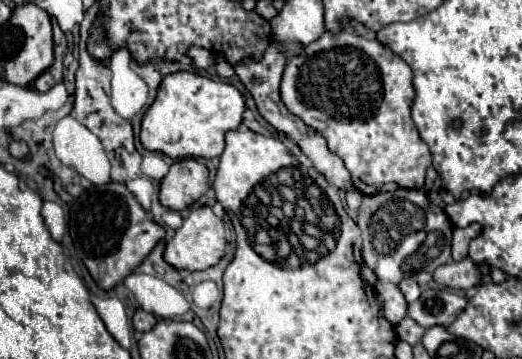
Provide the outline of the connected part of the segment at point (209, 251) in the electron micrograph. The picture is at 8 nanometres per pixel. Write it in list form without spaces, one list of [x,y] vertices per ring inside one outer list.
[[[201,206],[187,214],[187,218],[183,220],[183,226],[167,242],[163,258],[167,264],[175,266],[177,270],[185,268],[189,272],[202,271],[219,264],[219,260],[225,256],[225,246],[227,246],[227,240],[225,240],[223,220],[217,218],[209,206]]]

